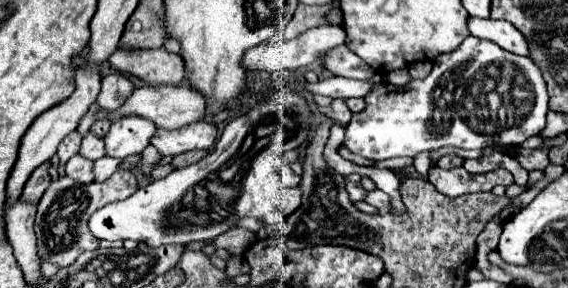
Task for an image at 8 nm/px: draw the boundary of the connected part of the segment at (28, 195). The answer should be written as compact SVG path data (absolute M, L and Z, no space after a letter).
M50 161L42 163L42 165L30 175L30 179L28 179L26 185L24 185L24 191L22 191L20 201L40 201L40 197L42 197L44 191L46 191L46 187L50 185L48 167L50 167Z

